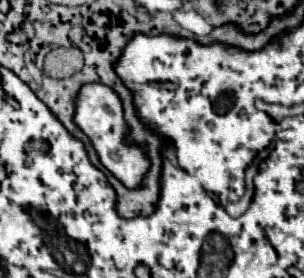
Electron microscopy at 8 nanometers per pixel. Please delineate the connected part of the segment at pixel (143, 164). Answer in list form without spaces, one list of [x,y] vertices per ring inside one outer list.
[[[83,84],[79,94],[77,94],[77,100],[75,100],[75,116],[73,116],[73,122],[83,130],[83,134],[91,140],[101,164],[117,178],[121,180],[127,188],[137,188],[143,174],[147,172],[149,168],[149,162],[143,154],[141,148],[137,146],[125,146],[121,140],[127,132],[127,126],[125,126],[125,120],[123,120],[123,108],[121,108],[121,100],[119,96],[103,86],[103,84]]]

